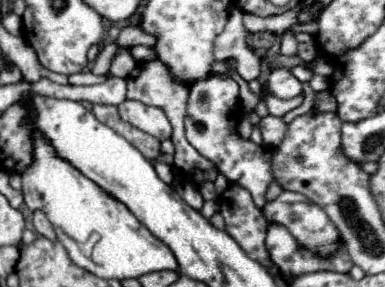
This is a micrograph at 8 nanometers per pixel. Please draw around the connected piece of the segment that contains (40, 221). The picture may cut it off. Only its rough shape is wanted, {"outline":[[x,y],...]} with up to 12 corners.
{"outline":[[42,210],[34,212],[34,230],[44,238],[56,238]]}

